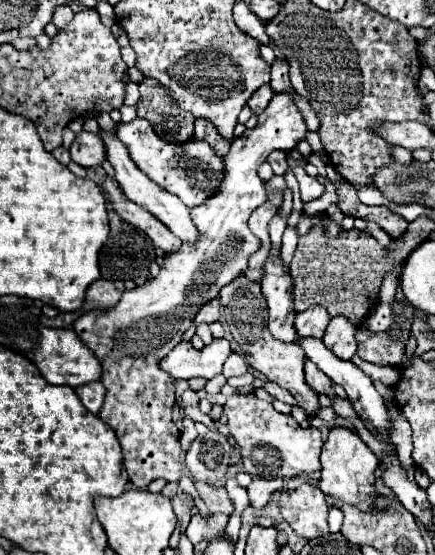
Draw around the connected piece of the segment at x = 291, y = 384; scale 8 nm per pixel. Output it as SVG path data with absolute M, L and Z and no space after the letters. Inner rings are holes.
M245 276L235 278L229 286L223 286L219 292L219 300L223 306L225 320L229 324L231 336L237 344L237 350L245 356L245 362L259 374L263 374L267 380L277 382L281 388L289 390L297 404L307 410L307 414L313 418L319 410L317 394L311 392L309 386L305 386L305 376L303 376L303 364L305 364L305 352L301 346L287 344L281 340L275 340L271 332L267 330L267 304L261 294L259 282L247 280Z

